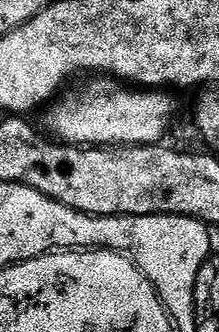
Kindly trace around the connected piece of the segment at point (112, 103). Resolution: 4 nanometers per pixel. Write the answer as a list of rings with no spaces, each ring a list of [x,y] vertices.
[[[111,77],[89,79],[92,80],[85,87],[80,87],[69,95],[61,94],[47,108],[48,127],[57,140],[82,147],[111,147],[129,143],[158,143],[165,138],[163,135],[172,123],[172,99],[168,96],[171,94],[160,89],[133,89],[131,86],[121,85]]]

